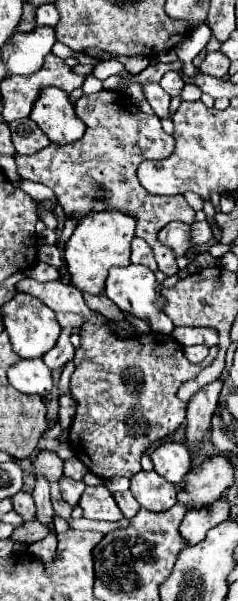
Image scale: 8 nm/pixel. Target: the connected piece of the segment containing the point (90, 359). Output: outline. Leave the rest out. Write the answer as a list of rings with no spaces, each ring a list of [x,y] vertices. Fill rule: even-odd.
[[[25,278],[17,284],[17,290],[37,296],[53,310],[87,316],[87,322],[81,328],[81,346],[75,354],[75,372],[71,376],[71,394],[77,402],[77,412],[69,428],[69,444],[73,454],[95,476],[103,480],[113,476],[131,478],[141,470],[139,458],[143,452],[155,440],[173,434],[185,420],[185,404],[177,400],[177,388],[214,361],[218,346],[209,349],[202,363],[191,364],[171,336],[147,334],[129,340],[119,338],[101,314],[95,314],[85,306],[81,292],[59,280],[39,282]]]

